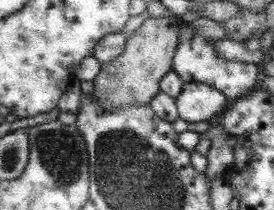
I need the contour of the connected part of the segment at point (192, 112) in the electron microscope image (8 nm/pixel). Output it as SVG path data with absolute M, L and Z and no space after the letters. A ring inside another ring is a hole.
M184 83L180 94L174 99L178 118L187 123L209 121L218 117L225 107L225 96L214 87L204 83Z

